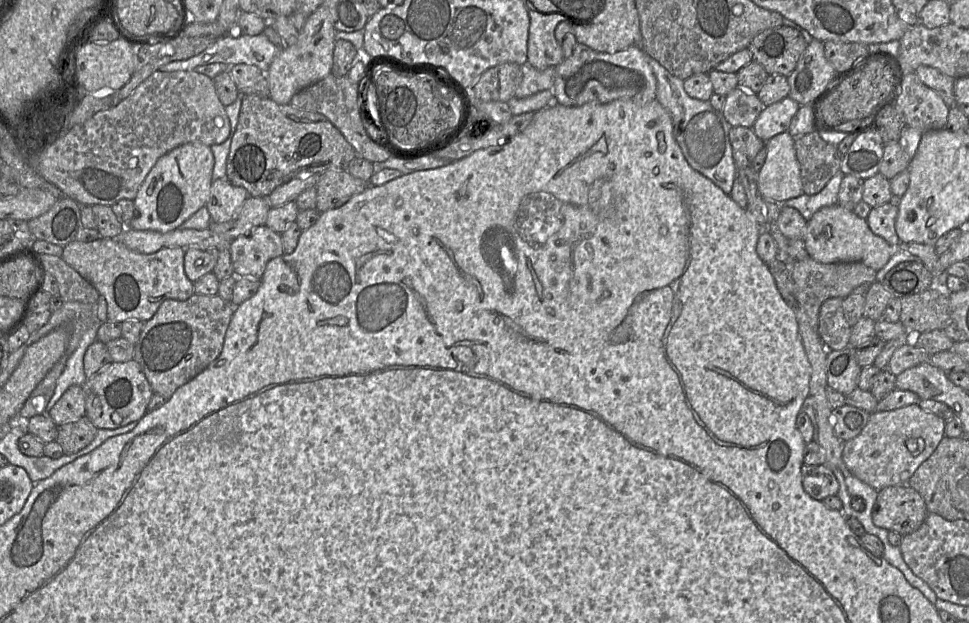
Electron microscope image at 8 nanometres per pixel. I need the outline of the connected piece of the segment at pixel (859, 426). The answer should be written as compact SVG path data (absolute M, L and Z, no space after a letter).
M849 404L832 409L834 433L843 442L856 437L864 429L869 418L869 412Z

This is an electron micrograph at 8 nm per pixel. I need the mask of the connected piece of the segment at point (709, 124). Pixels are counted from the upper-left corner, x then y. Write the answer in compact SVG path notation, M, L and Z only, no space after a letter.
M648 56L648 62L657 81L656 100L672 118L674 137L686 161L694 170L710 179L729 195L737 177L737 168L729 138L732 126L722 111L713 108L709 100L702 101L690 97L683 87L683 81L670 74L657 60Z

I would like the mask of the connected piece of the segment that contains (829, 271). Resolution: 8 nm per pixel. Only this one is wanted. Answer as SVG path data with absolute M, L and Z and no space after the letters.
M809 257L788 264L795 283L797 306L804 310L814 329L818 327L820 307L825 300L833 297L844 299L858 286L872 284L877 280L877 272L861 262L825 264Z

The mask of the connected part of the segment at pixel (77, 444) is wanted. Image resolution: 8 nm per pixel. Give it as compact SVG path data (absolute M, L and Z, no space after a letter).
M83 416L78 420L59 425L56 441L65 455L74 454L94 440L97 430L88 417Z

